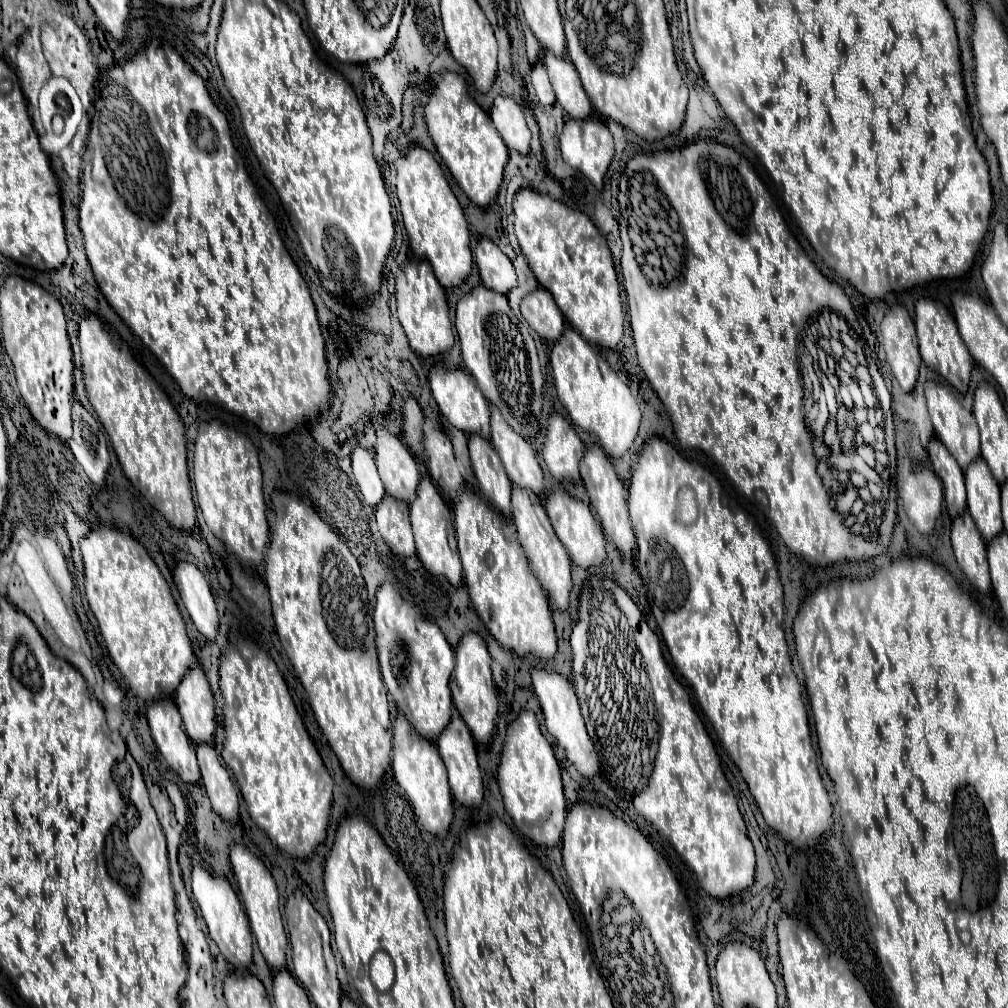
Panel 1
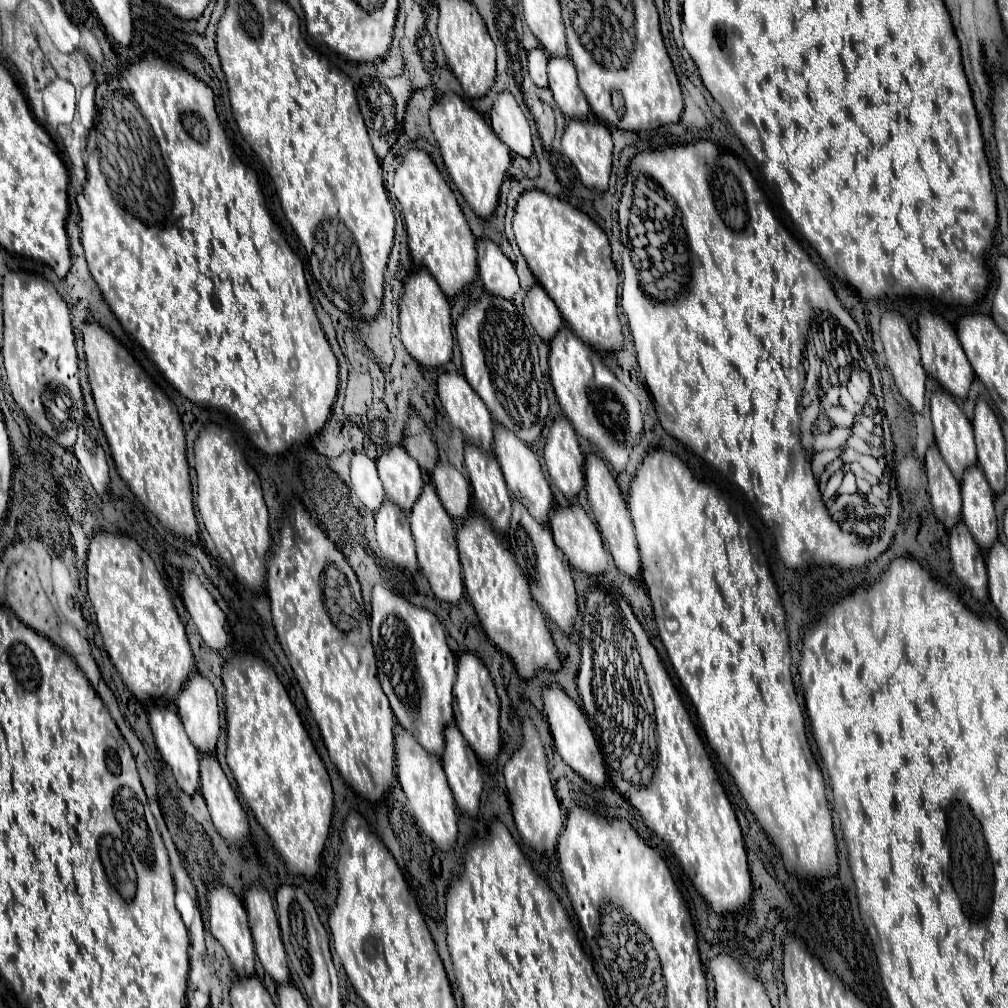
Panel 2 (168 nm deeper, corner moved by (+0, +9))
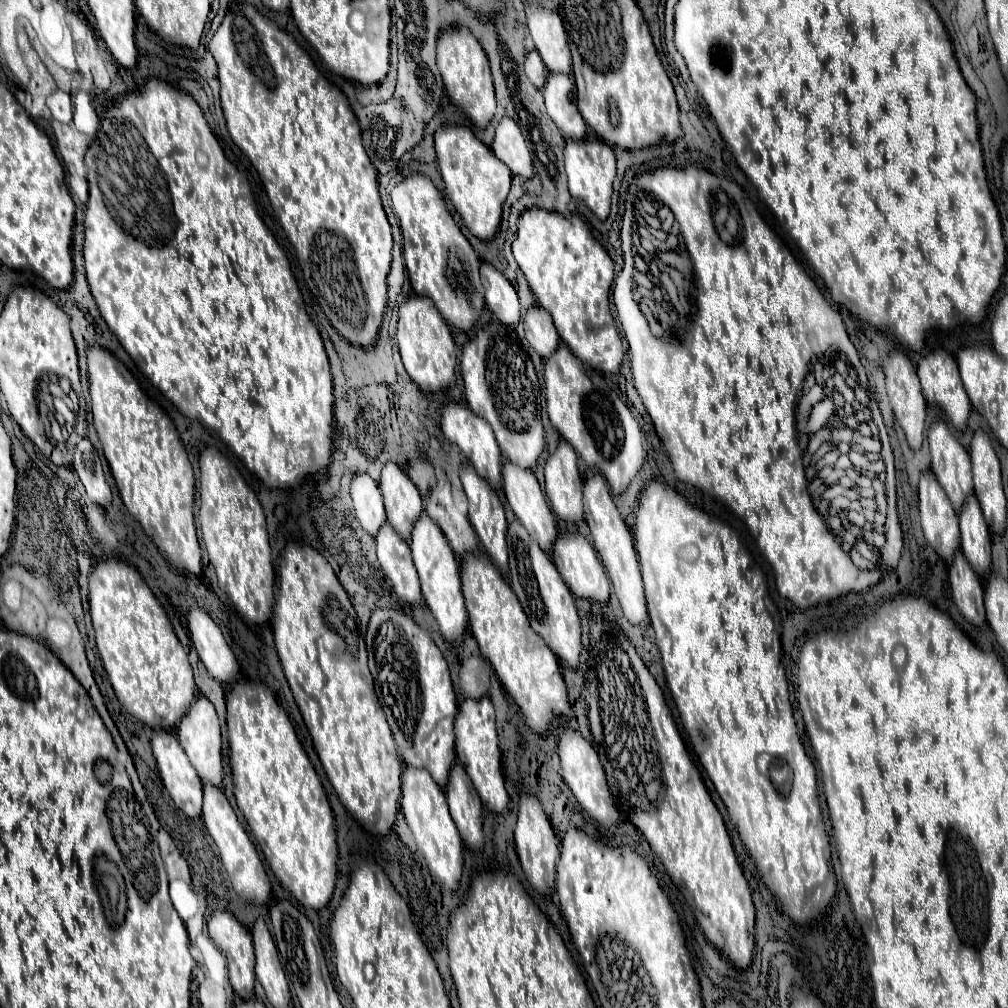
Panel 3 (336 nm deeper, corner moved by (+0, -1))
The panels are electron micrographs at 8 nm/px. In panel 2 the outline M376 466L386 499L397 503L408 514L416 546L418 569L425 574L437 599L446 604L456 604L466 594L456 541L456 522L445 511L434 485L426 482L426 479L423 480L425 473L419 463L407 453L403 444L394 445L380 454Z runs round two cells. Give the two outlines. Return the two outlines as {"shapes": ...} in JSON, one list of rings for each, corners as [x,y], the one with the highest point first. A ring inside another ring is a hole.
{"shapes":[[[[403,444],[394,445],[376,460],[386,499],[410,513],[426,482],[419,463],[407,453]]],[[[425,482],[421,495],[410,509],[408,520],[416,546],[418,569],[425,574],[437,599],[446,604],[456,604],[466,594],[456,541],[457,527],[456,522],[445,511],[445,506],[439,500],[434,485]]]]}

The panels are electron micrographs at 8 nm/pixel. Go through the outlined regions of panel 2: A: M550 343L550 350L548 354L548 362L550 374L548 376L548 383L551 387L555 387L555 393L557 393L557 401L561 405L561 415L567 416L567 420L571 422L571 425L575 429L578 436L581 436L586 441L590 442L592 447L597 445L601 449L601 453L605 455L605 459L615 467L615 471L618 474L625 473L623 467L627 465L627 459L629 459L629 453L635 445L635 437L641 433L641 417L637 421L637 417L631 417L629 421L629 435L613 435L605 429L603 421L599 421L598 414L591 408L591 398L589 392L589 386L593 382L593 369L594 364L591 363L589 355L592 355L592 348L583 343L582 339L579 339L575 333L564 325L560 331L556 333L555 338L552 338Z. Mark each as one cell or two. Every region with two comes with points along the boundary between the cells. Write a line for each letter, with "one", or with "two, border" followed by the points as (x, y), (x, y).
A: one

